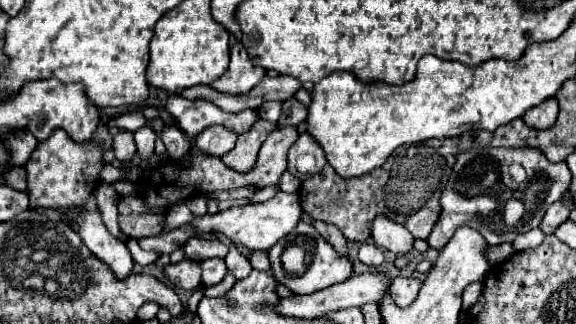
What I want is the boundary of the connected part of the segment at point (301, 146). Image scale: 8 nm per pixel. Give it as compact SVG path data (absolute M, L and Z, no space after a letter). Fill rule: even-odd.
M303 132L303 134L297 138L297 142L291 146L291 150L289 150L289 170L291 170L293 174L295 174L295 160L297 160L297 156L303 154L303 152L311 152L311 154L315 156L315 160L317 160L315 172L319 172L319 170L327 164L327 158L325 158L323 148L319 146L319 142L315 142L315 138L311 138L309 134Z

